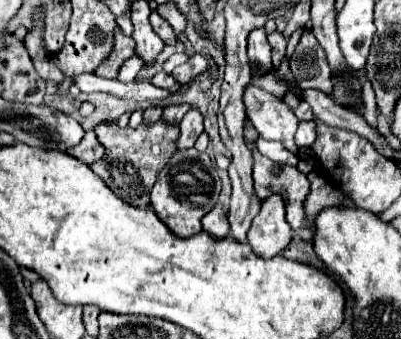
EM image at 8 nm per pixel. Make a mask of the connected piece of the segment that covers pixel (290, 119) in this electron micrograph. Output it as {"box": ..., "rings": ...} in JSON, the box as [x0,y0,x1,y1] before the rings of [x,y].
{"box":[244,83,298,153],"rings":[[[248,83],[248,89],[244,89],[244,107],[248,121],[256,127],[260,137],[280,141],[292,153],[298,151],[294,143],[298,119],[280,97]]]}

